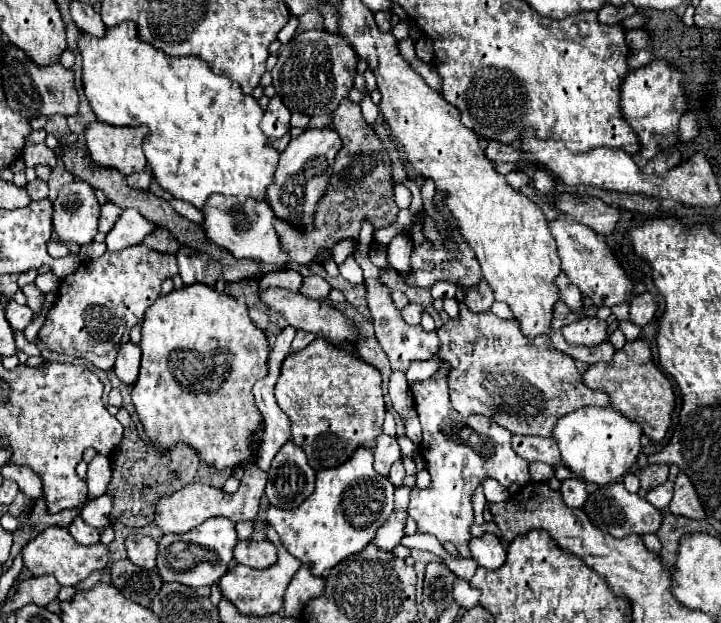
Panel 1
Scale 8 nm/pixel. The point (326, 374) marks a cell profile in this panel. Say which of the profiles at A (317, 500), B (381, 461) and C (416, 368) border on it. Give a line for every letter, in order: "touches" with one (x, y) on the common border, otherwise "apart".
A: touches (346, 460)
B: touches (375, 441)
C: apart

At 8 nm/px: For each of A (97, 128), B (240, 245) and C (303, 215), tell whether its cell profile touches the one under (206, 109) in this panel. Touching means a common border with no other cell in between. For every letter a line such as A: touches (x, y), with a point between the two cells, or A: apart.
A: touches (142, 140)
B: touches (233, 196)
C: touches (274, 176)

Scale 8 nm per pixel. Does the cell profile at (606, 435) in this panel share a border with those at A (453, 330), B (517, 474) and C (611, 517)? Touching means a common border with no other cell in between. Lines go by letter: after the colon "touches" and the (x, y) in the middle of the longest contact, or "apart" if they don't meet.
A: touches (575, 410)
B: apart
C: touches (610, 484)

